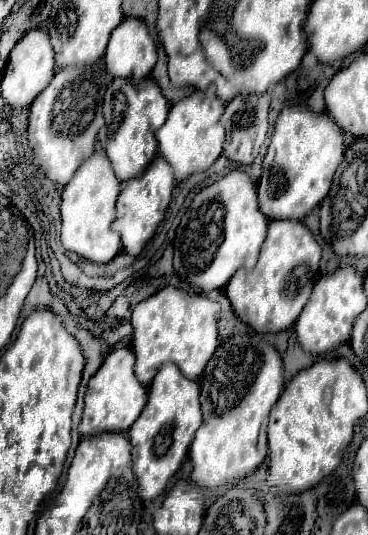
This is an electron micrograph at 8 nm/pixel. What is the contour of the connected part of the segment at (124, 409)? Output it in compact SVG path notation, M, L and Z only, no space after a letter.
M120 347L104 359L104 365L96 371L96 375L88 383L88 391L84 399L84 415L78 427L82 437L104 433L104 431L126 433L130 425L136 421L136 417L142 413L148 399L148 391L136 379L134 363L136 363L136 355L128 347Z

